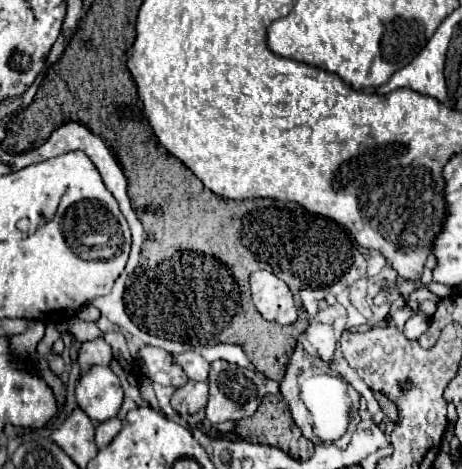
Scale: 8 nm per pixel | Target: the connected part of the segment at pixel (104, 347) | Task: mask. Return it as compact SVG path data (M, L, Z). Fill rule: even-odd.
M103 338L85 342L81 346L81 350L79 350L81 372L89 372L89 368L95 366L95 364L99 364L99 366L111 366L111 362L113 362L111 346Z

